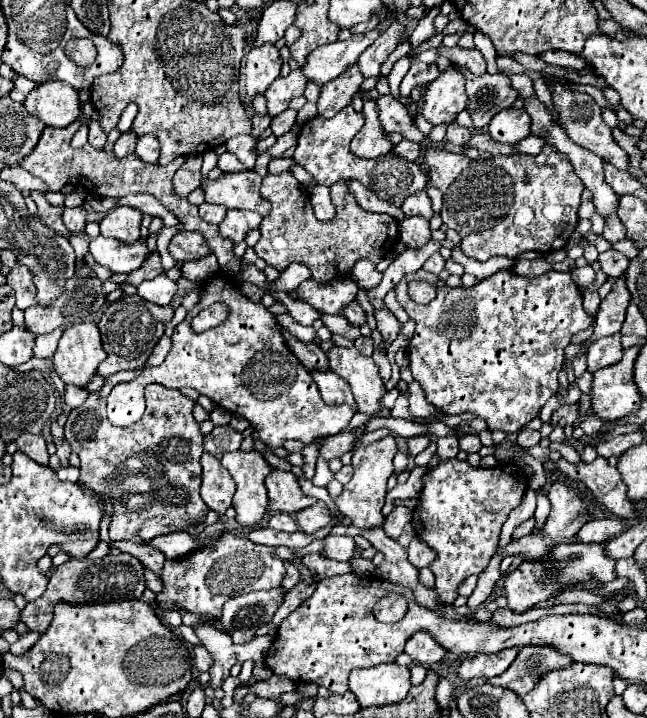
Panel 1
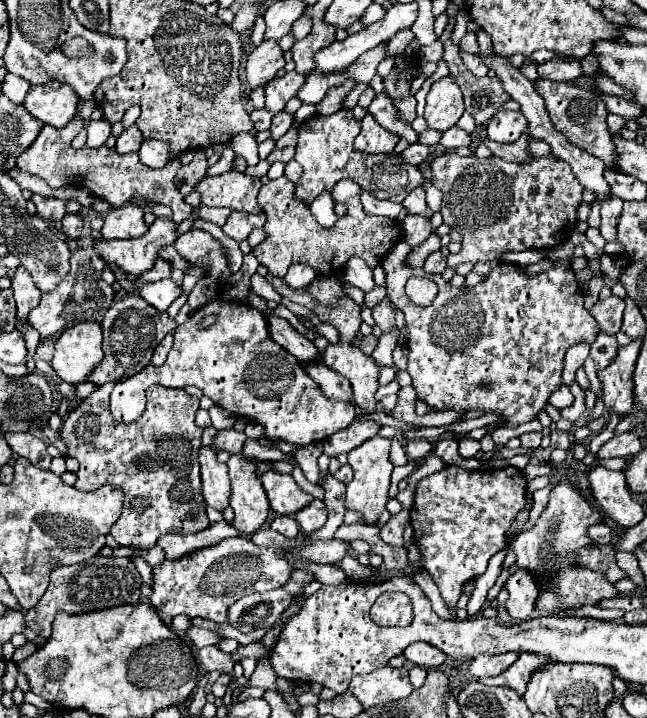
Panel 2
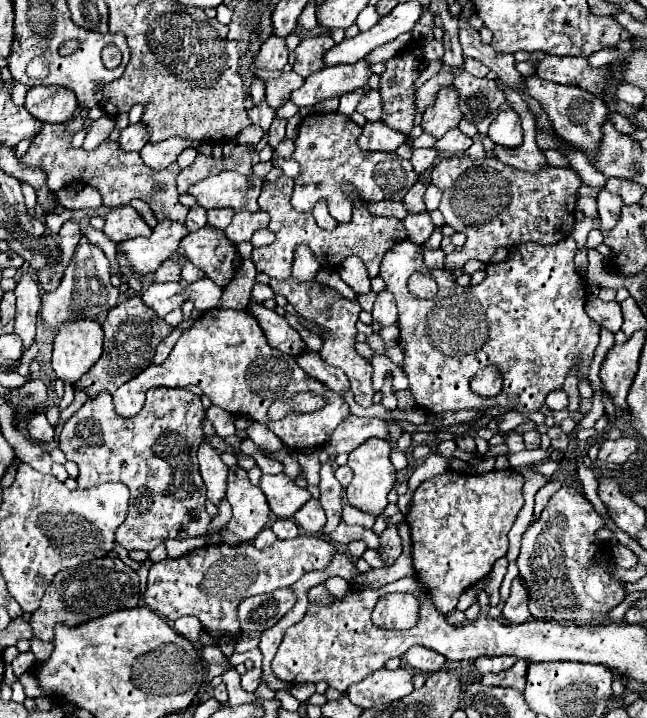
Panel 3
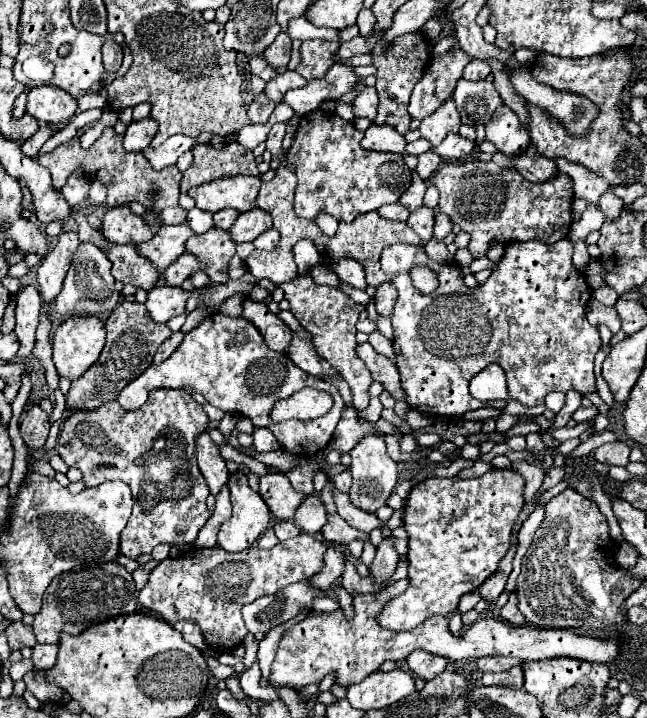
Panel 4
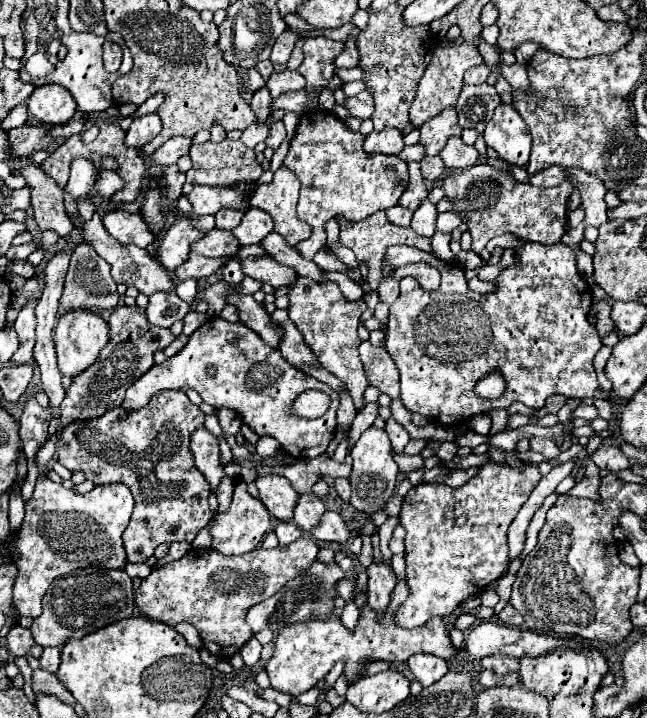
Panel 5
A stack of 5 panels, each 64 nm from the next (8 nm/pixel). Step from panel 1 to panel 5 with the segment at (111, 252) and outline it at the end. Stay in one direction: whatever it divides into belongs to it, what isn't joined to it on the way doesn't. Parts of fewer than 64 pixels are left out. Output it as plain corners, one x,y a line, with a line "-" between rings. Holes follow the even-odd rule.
182,218
182,220
176,220
164,232
164,236
160,236
160,244
152,242
146,248
146,252
154,260
164,264
164,268
168,268
168,272
172,272
176,266
180,266
188,258
190,244
198,238
202,238
202,234
192,226
192,222
188,218

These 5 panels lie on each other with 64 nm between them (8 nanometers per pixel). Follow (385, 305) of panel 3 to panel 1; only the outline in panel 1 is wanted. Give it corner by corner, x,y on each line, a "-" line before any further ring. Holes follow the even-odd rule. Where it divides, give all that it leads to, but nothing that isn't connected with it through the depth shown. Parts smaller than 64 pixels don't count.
384,308
384,310
376,310
376,312
374,312
374,318
376,318
376,322
378,322
378,330
380,330
384,342
396,340
398,332
400,332
400,324
398,324
396,316
394,316
388,308

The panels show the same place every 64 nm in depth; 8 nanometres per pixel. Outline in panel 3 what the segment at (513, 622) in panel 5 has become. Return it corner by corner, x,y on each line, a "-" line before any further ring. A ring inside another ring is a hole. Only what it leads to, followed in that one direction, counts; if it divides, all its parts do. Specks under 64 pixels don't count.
518,576
512,582
512,592
510,592
510,598
504,604
502,614
504,614
504,618
508,622
514,622
514,624
530,620
530,612
528,612
528,590
524,588
524,582

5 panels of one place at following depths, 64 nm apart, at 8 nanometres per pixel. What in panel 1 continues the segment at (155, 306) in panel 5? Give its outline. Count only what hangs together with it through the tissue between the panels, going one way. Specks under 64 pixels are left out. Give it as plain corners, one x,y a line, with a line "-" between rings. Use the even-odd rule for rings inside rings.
160,274
152,280
146,280
138,286
138,296
154,302
154,304
168,304
176,292
176,282
172,282
166,274

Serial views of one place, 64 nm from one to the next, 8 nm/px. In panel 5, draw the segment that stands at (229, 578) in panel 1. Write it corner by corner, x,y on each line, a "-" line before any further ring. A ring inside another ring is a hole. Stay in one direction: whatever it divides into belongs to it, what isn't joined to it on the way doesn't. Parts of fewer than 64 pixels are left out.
302,536
288,546
272,550
254,548
240,556
224,556
216,550
190,550
180,560
152,568
150,576
136,590
136,606
140,614
150,620
160,620
168,626
178,622
190,622
210,650
218,658
234,656
244,642
252,636
252,630
244,622
246,610
272,594
276,594
286,582
294,580
318,558
320,546

